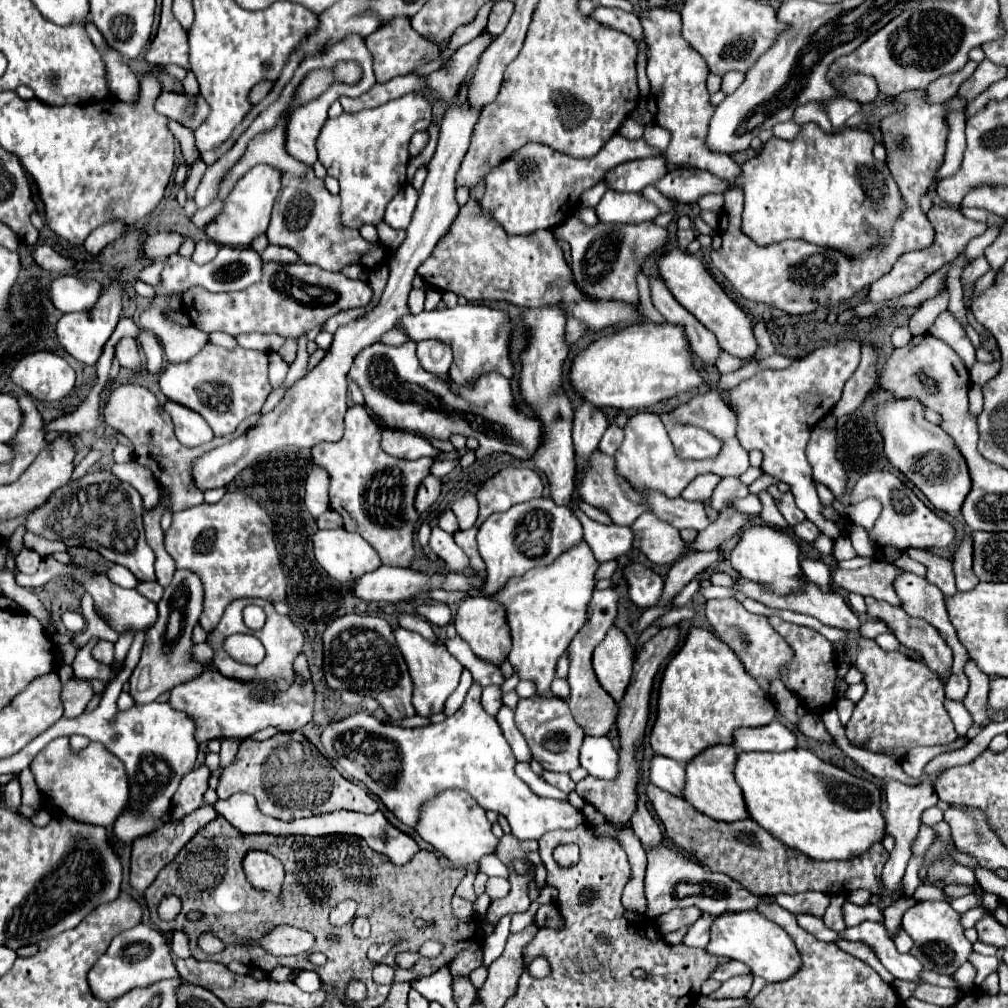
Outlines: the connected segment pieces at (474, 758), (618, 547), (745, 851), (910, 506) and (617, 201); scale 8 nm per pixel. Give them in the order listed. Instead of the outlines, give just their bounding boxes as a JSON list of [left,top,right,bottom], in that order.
[[321,683,585,841],[569,503,633,563],[645,785,889,895],[851,471,955,549],[595,189,661,223]]

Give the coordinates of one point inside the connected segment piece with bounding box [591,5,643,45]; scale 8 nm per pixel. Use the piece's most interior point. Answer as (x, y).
(625, 22)

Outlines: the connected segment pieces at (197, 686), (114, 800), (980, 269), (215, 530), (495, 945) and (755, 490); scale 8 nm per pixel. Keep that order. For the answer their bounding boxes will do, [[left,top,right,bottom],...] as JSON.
[[169,669,315,743],[29,737,129,827],[961,257,989,309],[165,491,287,631],[483,915,511,967],[748,473,779,494]]

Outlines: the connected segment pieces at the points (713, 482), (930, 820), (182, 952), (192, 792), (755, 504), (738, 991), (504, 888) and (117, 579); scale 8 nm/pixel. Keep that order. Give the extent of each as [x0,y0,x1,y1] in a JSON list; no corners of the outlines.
[[681,473,721,522],[921,807,943,825],[171,931,193,959],[171,765,209,821],[727,495,761,517],[711,975,753,999],[487,877,511,901],[107,565,139,589]]

